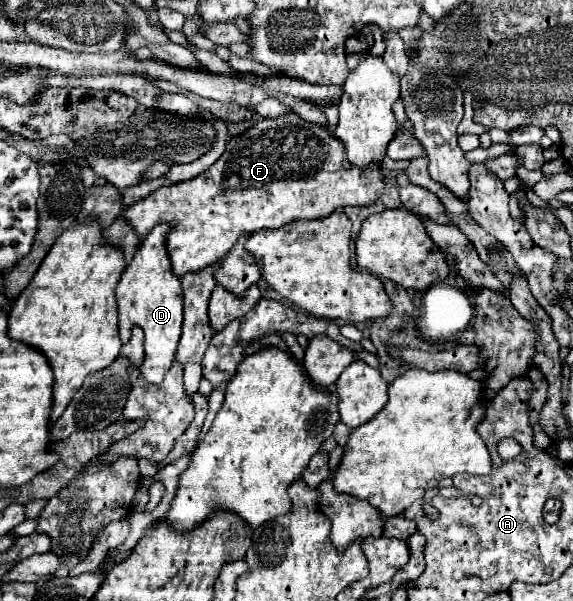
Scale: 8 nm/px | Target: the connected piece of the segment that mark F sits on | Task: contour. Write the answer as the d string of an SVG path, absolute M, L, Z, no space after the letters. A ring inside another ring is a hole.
M286 115L264 119L240 137L232 137L226 143L222 157L208 171L190 181L160 187L146 199L130 205L130 209L124 209L122 217L132 225L138 241L142 241L142 237L148 235L158 223L170 223L170 233L166 235L166 251L172 263L172 273L182 277L224 257L224 253L232 249L240 235L248 235L260 229L280 229L294 221L322 219L346 205L372 205L382 191L384 175L380 173L378 165L352 165L344 157L344 145L340 145L340 141L336 141L336 137L332 137L324 127L308 123L298 115Z

